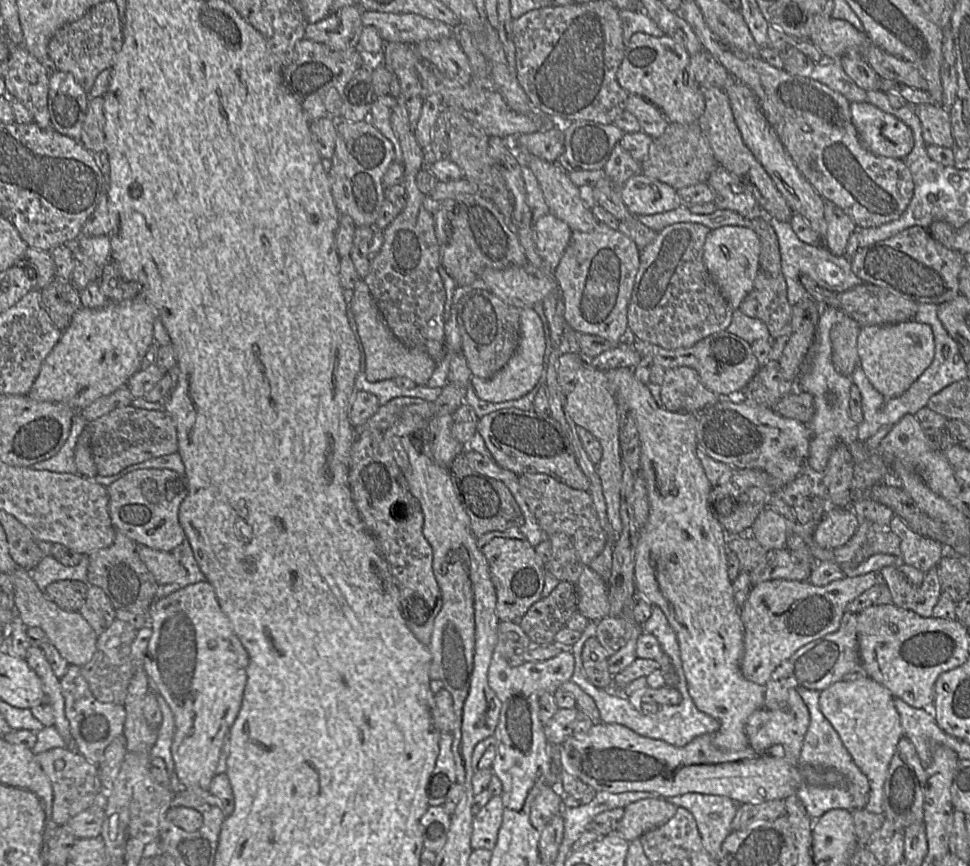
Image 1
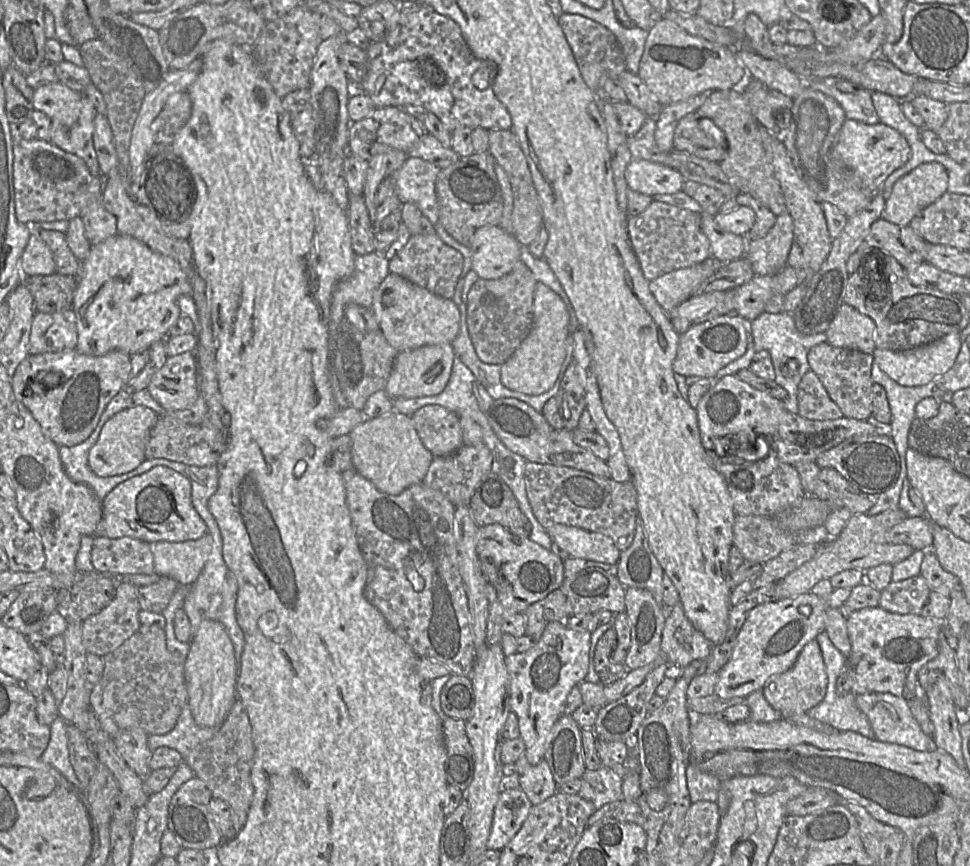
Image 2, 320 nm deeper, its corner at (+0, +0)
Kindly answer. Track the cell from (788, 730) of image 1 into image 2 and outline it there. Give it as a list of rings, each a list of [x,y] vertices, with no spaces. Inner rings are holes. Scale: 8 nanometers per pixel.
[[[808,642],[800,651],[797,659],[787,671],[771,677],[761,689],[767,702],[781,716],[808,713],[824,698],[827,690],[827,673],[818,642]]]

